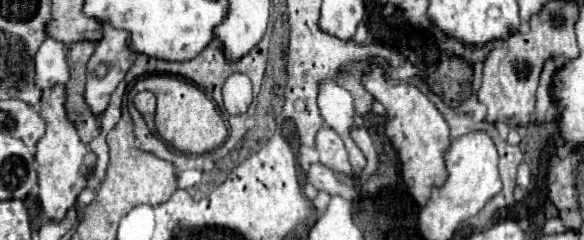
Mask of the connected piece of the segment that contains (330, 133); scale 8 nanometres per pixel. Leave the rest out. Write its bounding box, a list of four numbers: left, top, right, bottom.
[316,128,352,176]

